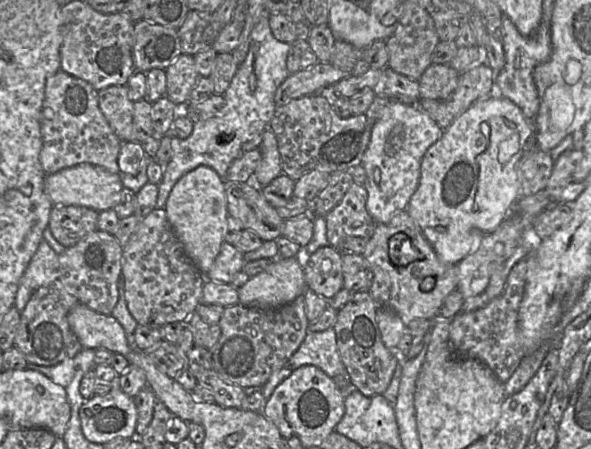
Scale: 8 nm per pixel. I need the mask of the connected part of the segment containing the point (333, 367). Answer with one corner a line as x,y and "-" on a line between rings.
334,327
319,332
308,330
297,351
261,387
264,398
268,400
284,379
304,365
316,366
331,378
346,374
347,370
339,354

